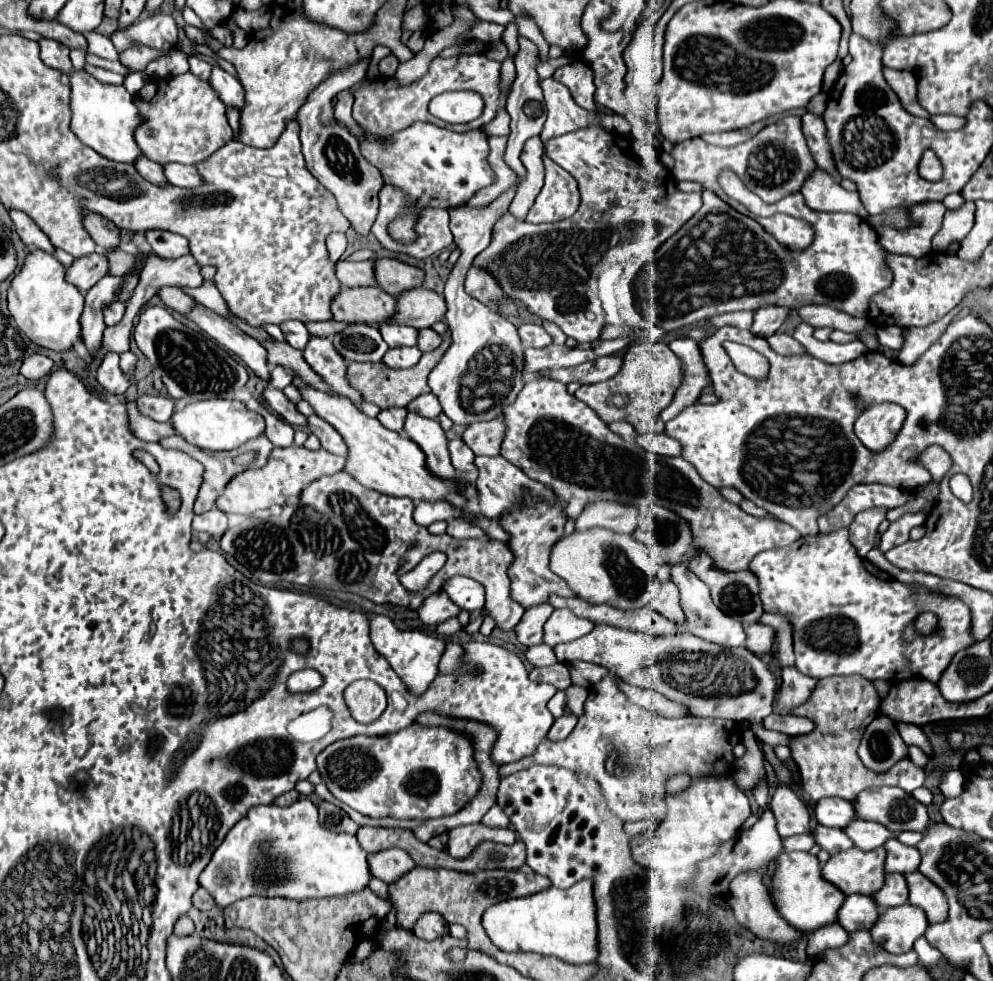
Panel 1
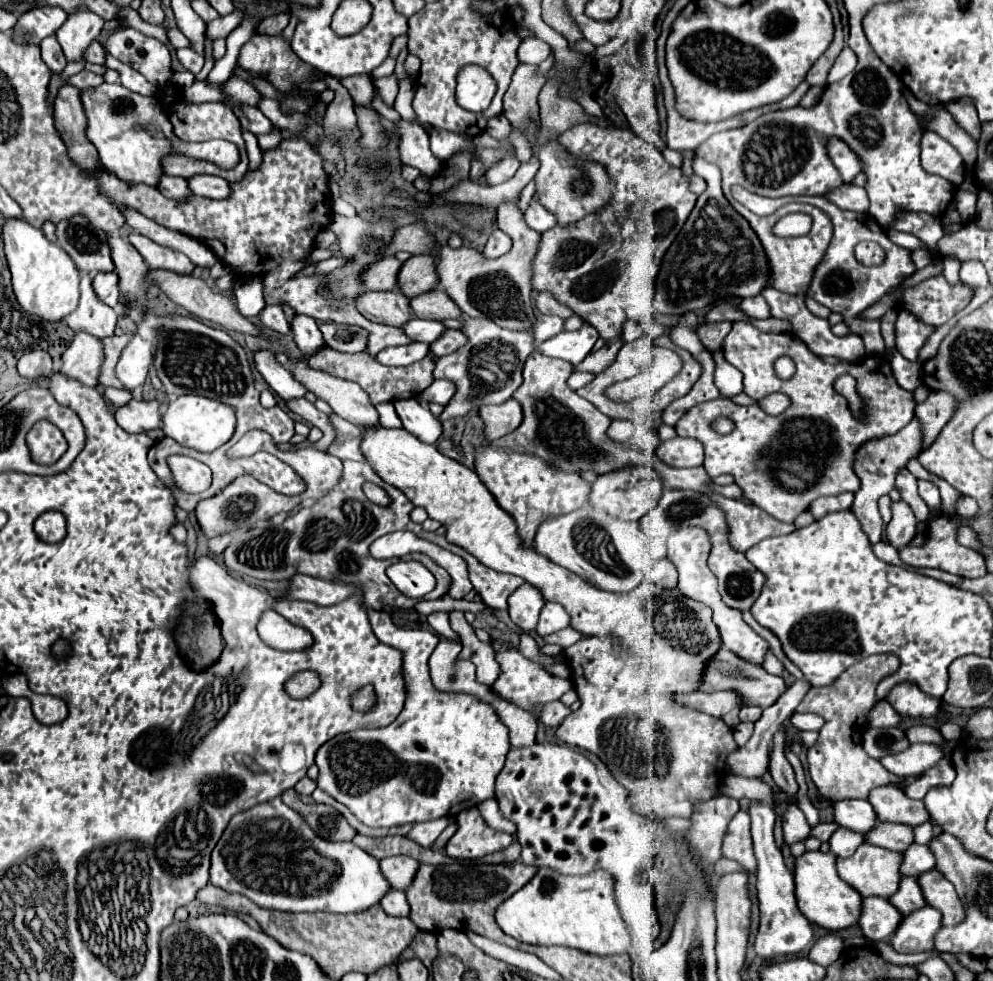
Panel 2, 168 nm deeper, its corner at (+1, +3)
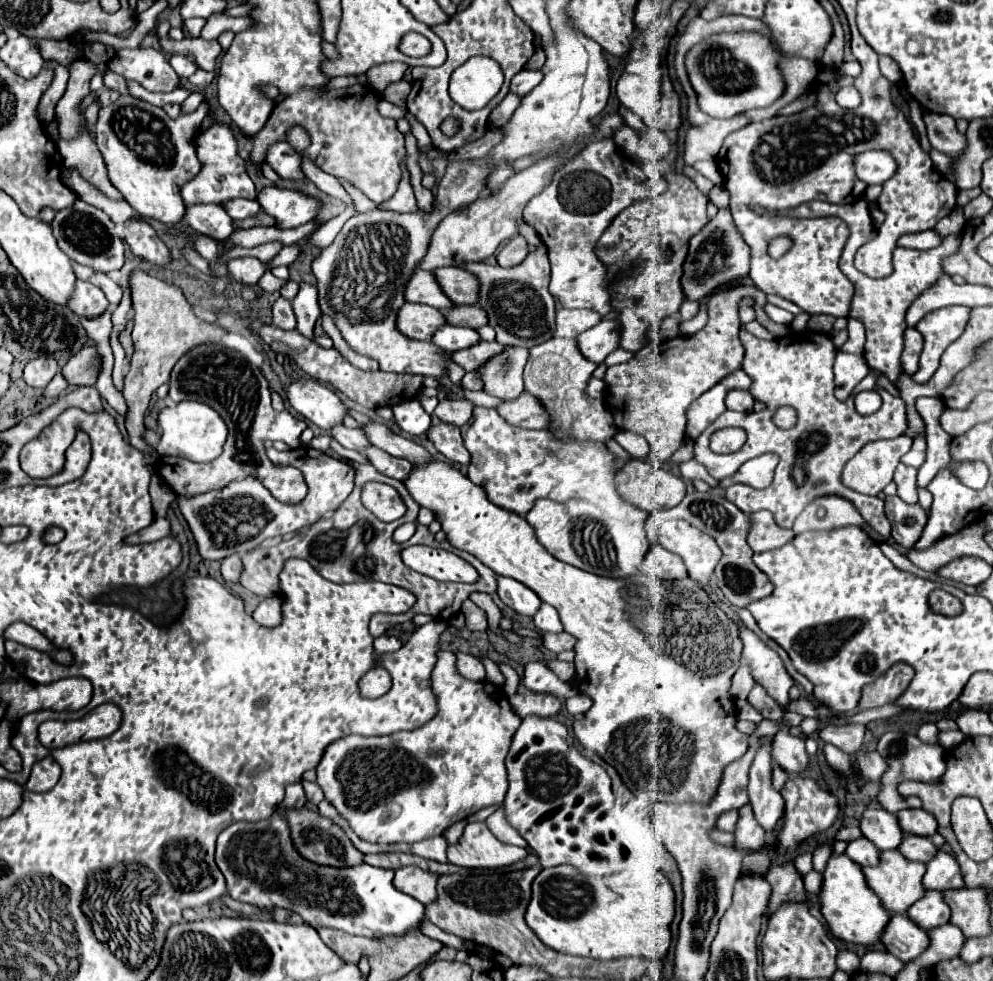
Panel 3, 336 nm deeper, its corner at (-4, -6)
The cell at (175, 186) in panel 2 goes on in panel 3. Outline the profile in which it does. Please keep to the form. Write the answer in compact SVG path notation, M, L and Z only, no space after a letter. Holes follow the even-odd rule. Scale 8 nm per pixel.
M216 204L188 206L184 218L188 220L188 226L214 240L226 240L234 232L234 220L226 214L222 206Z

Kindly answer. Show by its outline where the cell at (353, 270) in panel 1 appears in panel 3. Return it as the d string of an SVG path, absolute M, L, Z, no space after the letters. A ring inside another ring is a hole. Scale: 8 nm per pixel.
M416 270L414 276L410 278L406 292L404 292L408 302L420 302L434 306L438 310L450 310L454 308L454 302L442 292L436 276L426 270Z

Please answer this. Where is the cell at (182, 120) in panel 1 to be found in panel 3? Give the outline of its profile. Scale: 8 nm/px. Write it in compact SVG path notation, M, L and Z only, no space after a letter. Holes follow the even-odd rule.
M216 122L212 128L202 130L196 138L196 152L198 152L198 160L202 164L204 176L196 176L194 180L190 180L188 184L182 186L182 198L184 198L186 206L192 206L192 204L218 204L218 206L222 206L222 204L236 200L236 198L256 200L254 182L246 174L246 162L238 156L236 138L234 138L230 126Z

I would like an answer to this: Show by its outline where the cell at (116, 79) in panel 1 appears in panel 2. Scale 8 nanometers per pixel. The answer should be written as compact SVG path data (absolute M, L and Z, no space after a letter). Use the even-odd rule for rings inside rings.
M81 71L81 73L77 73L77 75L73 75L73 77L69 77L71 79L71 85L75 85L77 89L85 89L85 87L95 87L95 85L101 85L101 83L105 83L105 79L103 79L103 75L97 75L97 73L89 73L89 71Z

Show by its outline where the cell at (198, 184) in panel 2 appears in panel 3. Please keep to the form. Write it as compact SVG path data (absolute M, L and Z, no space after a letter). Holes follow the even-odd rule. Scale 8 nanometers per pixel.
M230 200L228 204L224 204L228 216L232 216L234 220L244 220L250 216L256 216L256 212L260 212L260 204L256 200Z

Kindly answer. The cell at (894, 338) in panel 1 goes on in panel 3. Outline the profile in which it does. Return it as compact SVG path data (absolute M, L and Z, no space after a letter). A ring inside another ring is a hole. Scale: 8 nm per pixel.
M946 306L926 314L918 322L918 330L924 336L924 350L920 356L920 370L914 374L916 382L928 382L940 366L942 352L964 332L970 320L970 308Z

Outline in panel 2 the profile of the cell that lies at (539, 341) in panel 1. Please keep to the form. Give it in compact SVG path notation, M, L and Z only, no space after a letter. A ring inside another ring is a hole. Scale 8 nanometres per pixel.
M537 315L533 323L533 337L535 343L543 343L545 339L551 339L553 335L563 331L563 319L549 317L549 315Z

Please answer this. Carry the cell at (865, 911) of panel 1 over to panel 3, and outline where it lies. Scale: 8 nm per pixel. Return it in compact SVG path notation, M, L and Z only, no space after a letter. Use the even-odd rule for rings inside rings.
M892 916L882 942L890 954L900 958L902 962L912 962L930 946L930 936L910 918Z

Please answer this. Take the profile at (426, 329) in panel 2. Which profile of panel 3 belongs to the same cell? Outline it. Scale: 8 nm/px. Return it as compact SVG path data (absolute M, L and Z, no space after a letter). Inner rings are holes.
M442 326L438 328L438 332L434 334L432 342L448 352L458 352L464 348L470 348L474 344L480 342L480 334L472 328L458 328L458 326Z

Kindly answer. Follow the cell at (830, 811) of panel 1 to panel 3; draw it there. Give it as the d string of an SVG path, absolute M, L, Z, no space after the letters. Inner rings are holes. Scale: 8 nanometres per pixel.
M882 808L878 810L866 810L860 822L862 834L876 844L880 850L894 850L900 846L904 832L898 824L896 814L890 814Z

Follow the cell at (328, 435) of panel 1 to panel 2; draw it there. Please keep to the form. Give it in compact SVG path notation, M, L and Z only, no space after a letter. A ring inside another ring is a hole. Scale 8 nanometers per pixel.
M337 413L329 415L331 427L335 429L335 441L329 447L329 453L339 459L351 459L351 461L363 461L363 455L359 451L359 439L361 431L353 423L341 419Z

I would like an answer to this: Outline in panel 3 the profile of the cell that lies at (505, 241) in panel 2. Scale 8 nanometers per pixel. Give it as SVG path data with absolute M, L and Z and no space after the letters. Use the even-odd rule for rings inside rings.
M516 236L516 238L512 238L500 250L500 254L496 256L496 260L498 260L498 266L512 268L512 266L520 264L526 258L526 254L528 254L528 242L526 242L526 238L524 236Z

